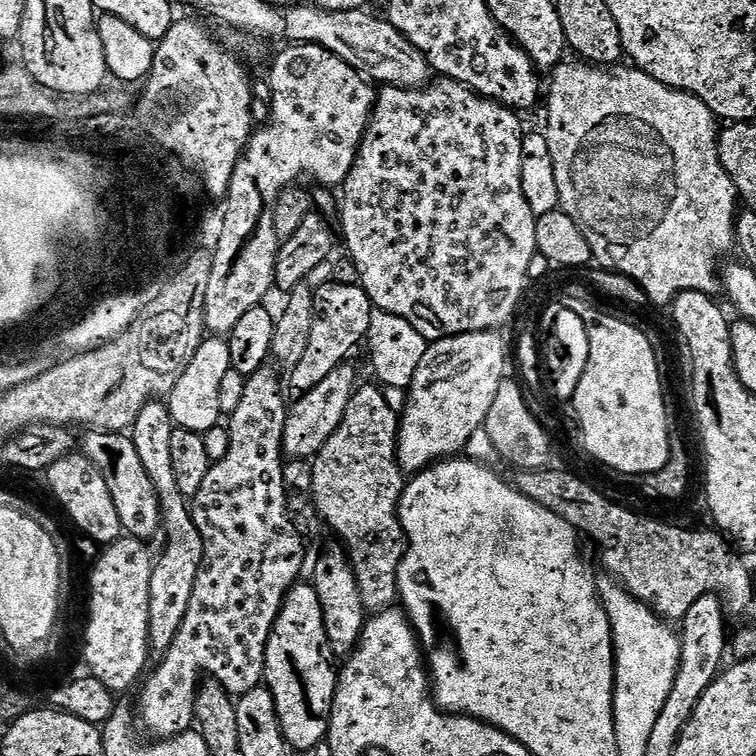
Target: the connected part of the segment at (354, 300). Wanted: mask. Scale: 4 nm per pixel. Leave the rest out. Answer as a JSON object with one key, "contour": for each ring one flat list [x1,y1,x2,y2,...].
{"contour":[[327,282,315,289,313,298,313,326,311,327,310,342,303,352,301,362,291,368,292,388,297,397,304,396,314,390,339,364,345,363,348,356,356,347,365,343,370,330,371,312,374,309,371,298,364,293,359,284,342,286,335,282]]}

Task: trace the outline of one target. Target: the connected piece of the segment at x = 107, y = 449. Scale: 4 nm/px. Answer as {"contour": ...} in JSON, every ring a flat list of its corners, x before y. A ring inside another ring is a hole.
{"contour":[[95,430,83,433,79,451,87,460,95,465,103,476,106,488,114,499,121,529,129,536,145,542,159,533,162,526,160,519,160,499,154,490,146,470,139,461,138,450,135,449,129,435,123,433,98,432]]}

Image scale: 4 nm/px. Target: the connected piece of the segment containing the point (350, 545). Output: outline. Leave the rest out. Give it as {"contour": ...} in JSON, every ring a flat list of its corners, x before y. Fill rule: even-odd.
{"contour":[[375,383,357,387,332,437,311,461,311,503,347,552,361,600,369,613,384,612,398,600,398,570,406,541,400,521,400,496,406,473,397,460,400,419]]}

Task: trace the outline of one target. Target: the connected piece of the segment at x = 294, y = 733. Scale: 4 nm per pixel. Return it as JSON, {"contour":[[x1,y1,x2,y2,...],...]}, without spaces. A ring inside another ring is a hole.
{"contour":[[297,583,288,591,266,646,264,679,276,703,277,718,289,749,311,753,325,743,336,697,338,664,327,640,322,605,313,585]]}

